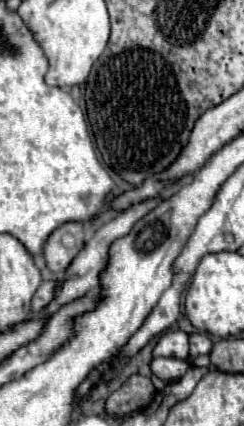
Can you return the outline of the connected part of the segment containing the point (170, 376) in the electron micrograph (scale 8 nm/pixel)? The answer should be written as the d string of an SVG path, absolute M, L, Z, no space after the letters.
M158 357L158 359L152 359L152 373L160 379L160 381L164 381L164 383L174 383L174 381L178 381L184 373L186 373L186 369L190 367L188 365L188 361L182 361L182 359L166 359L166 357Z

